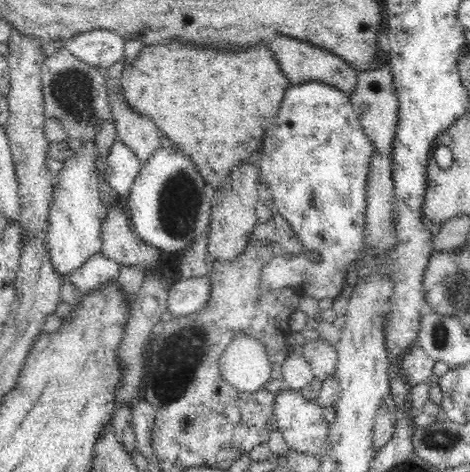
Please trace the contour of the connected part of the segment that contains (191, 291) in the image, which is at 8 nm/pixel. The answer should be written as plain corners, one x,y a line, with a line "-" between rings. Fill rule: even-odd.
209,274
198,278
180,278
170,288
167,310
172,316
186,316
208,305
212,293

